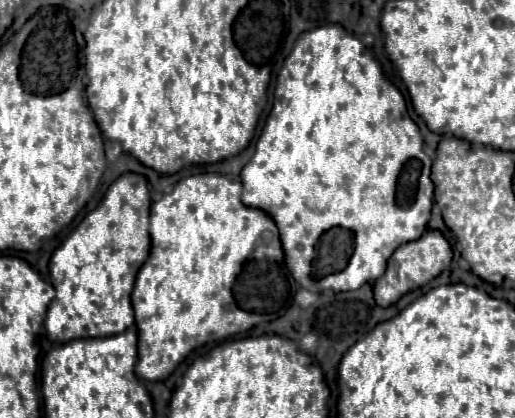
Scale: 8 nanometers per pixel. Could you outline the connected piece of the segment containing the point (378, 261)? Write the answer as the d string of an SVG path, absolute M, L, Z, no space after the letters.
M323 25L313 31L305 31L295 41L291 55L285 59L277 75L275 105L257 141L255 155L241 171L241 183L243 183L243 203L249 207L263 209L275 219L285 251L285 265L289 267L295 281L309 291L325 291L325 289L353 291L365 283L377 281L385 273L387 259L393 255L395 247L415 241L427 231L427 223L433 207L433 189L435 189L431 181L431 157L423 151L423 135L409 117L405 97L383 75L381 65L373 57L373 53L355 35L347 33L341 25Z

